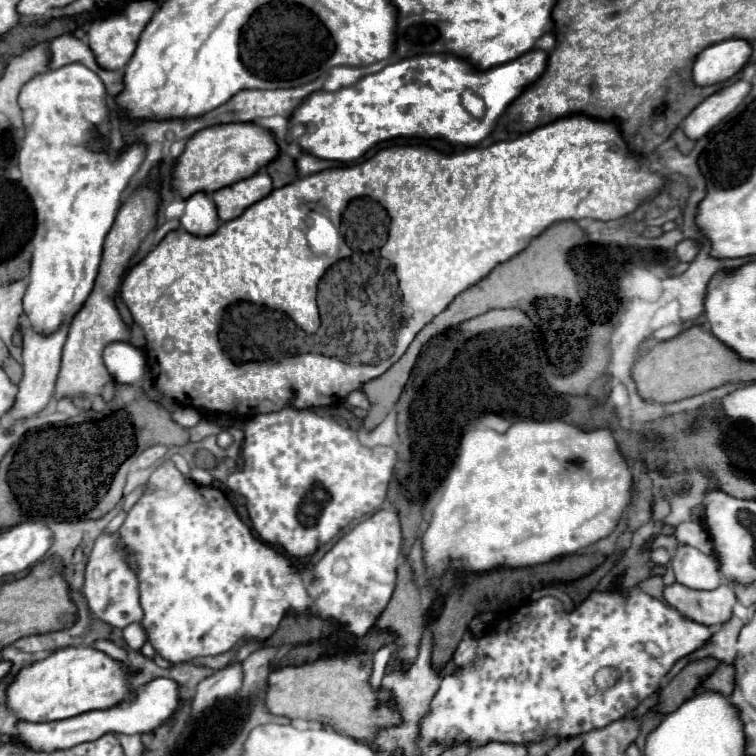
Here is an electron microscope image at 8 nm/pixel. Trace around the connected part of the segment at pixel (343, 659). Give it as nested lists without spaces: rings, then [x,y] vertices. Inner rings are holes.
[[[344,654],[322,658],[314,664],[288,666],[270,672],[266,690],[266,710],[274,716],[286,716],[290,720],[302,718],[308,722],[320,722],[334,728],[338,734],[372,740],[378,728],[396,724],[398,714],[386,708],[388,694],[382,690],[372,690],[368,684],[372,672],[372,660],[366,654]]]

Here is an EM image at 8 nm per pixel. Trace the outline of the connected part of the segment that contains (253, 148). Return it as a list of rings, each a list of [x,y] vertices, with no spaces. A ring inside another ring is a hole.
[[[220,124],[216,128],[204,128],[186,142],[184,152],[172,168],[170,186],[180,198],[188,198],[198,192],[212,194],[236,180],[244,180],[244,176],[252,176],[252,172],[258,172],[274,160],[276,154],[278,146],[272,132],[254,124]]]

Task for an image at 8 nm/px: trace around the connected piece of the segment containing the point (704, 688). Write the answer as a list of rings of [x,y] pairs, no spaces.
[[[720,664],[708,678],[704,678],[698,686],[698,694],[702,692],[718,692],[722,696],[730,696],[734,690],[734,666]]]

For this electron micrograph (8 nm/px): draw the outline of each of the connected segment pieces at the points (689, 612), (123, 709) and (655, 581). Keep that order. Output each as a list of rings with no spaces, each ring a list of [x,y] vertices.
[[[674,582],[664,588],[662,598],[688,620],[704,626],[718,626],[728,622],[732,616],[732,606],[736,604],[736,594],[726,584],[714,590],[692,590]]]
[[[154,678],[148,684],[134,690],[134,696],[128,702],[124,700],[112,708],[106,708],[106,710],[92,710],[92,712],[84,712],[84,714],[72,716],[72,718],[54,720],[54,722],[36,722],[36,724],[18,722],[18,734],[14,738],[28,744],[30,748],[50,752],[56,748],[72,748],[82,742],[98,740],[100,736],[104,736],[108,732],[146,734],[146,732],[152,732],[152,730],[164,726],[174,716],[174,712],[182,706],[182,702],[184,702],[184,696],[182,696],[180,684],[176,680]]]
[[[652,576],[652,578],[648,578],[648,580],[644,580],[644,582],[640,582],[640,588],[644,590],[644,592],[648,592],[650,596],[654,596],[654,598],[660,598],[660,592],[662,592],[662,580],[658,578],[658,576]]]

